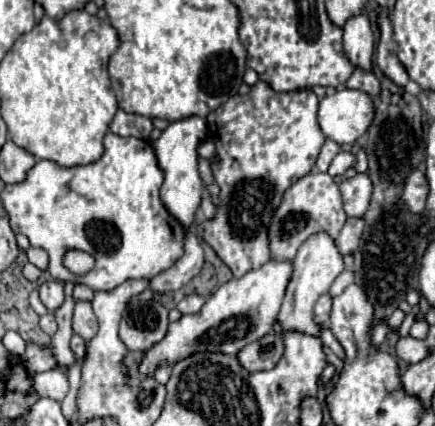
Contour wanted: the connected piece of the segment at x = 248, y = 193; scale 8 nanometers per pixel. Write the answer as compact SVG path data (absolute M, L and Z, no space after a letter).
M258 80L248 94L236 94L226 104L218 106L206 116L208 124L208 138L216 144L216 156L212 160L212 176L220 188L218 198L220 204L216 206L216 214L212 218L198 220L190 226L190 232L208 242L218 258L232 270L234 278L244 276L248 270L258 268L272 260L270 254L270 240L268 240L268 228L272 224L272 218L282 204L282 198L286 190L312 172L314 162L326 142L326 136L322 134L318 122L318 98L312 90L304 92L290 92L290 94L274 94L266 82Z

